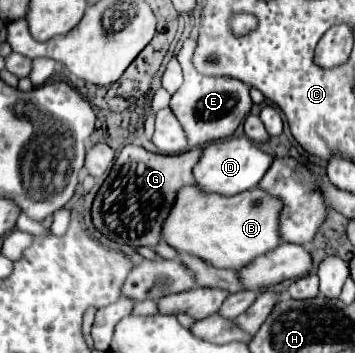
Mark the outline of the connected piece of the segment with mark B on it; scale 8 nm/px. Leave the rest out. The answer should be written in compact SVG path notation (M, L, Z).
M182 187L176 195L176 203L164 221L162 239L178 251L198 255L206 263L228 269L242 269L256 257L272 251L280 239L280 211L278 199L262 191L260 187L248 189L240 195L220 197L216 193L204 193L200 187Z

